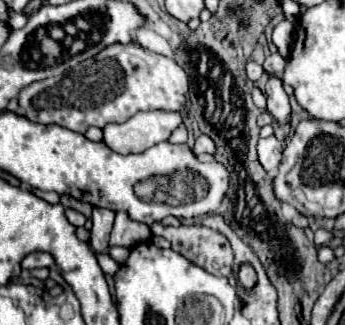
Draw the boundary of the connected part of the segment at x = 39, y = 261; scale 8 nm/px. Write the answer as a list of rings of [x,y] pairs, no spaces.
[[[31,252],[23,258],[21,268],[25,270],[33,270],[33,268],[47,268],[53,264],[53,256],[49,256],[47,252]]]

